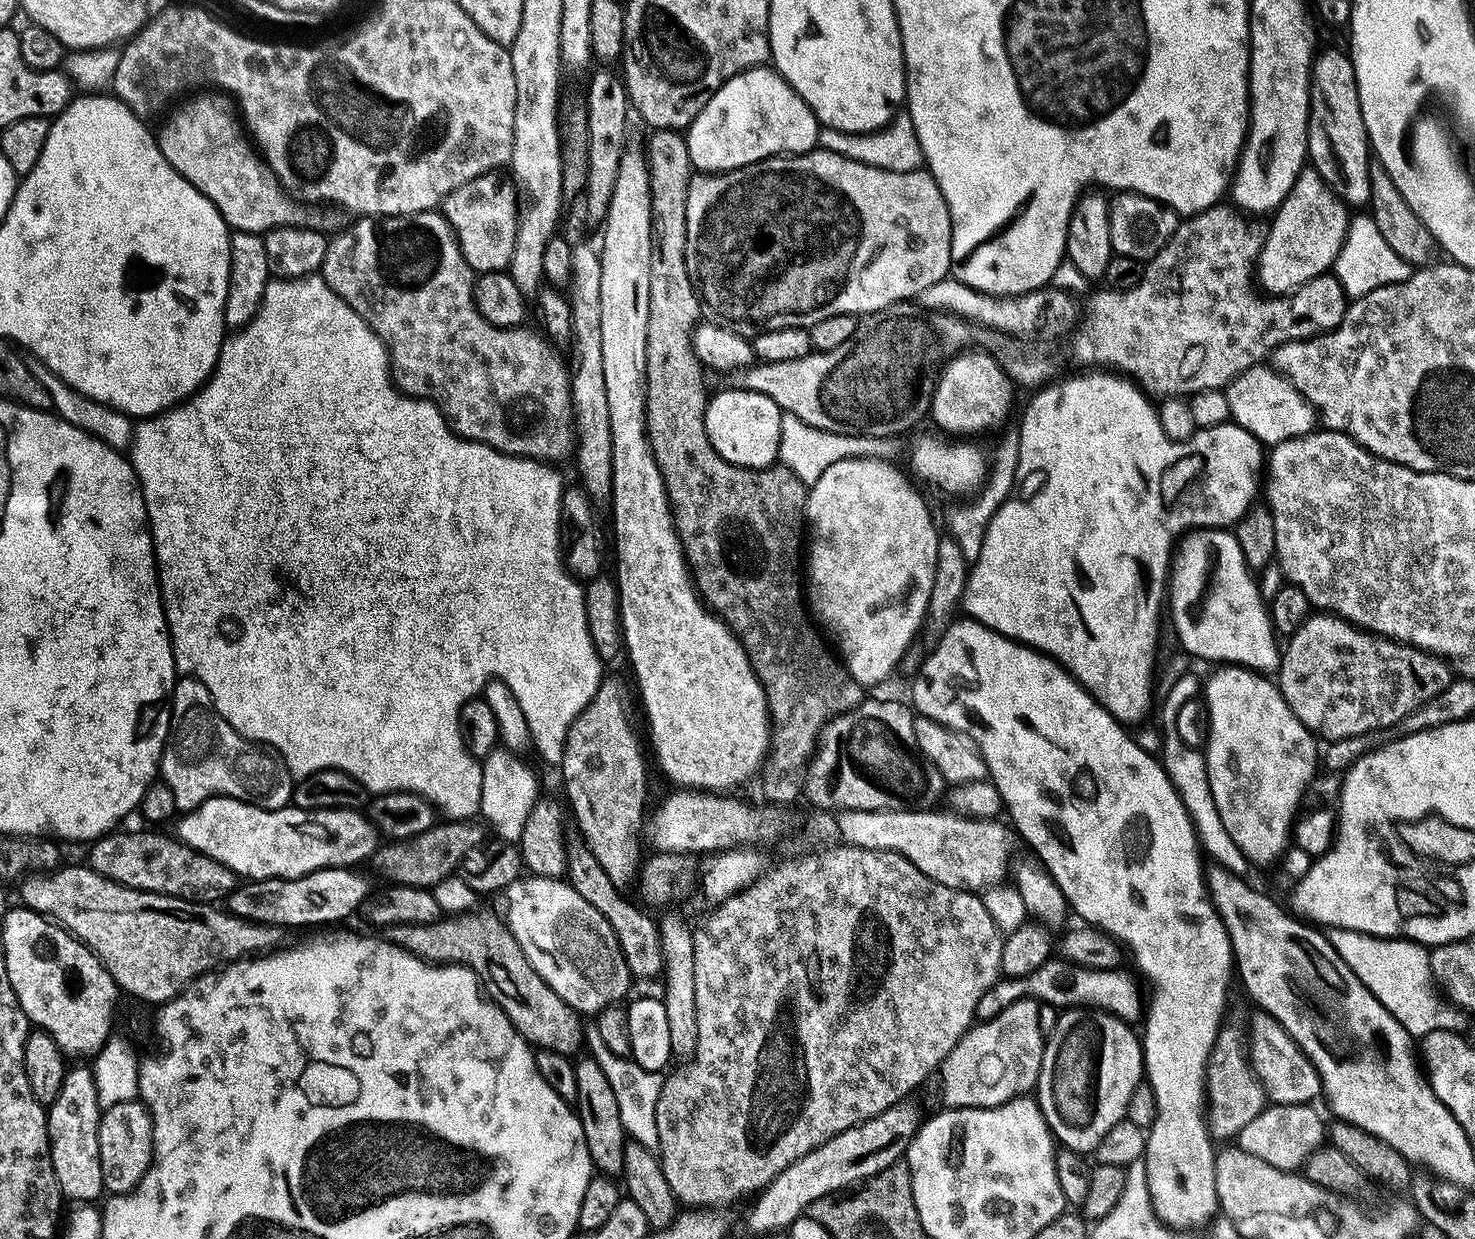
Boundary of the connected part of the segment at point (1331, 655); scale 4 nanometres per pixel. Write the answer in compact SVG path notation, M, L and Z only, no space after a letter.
M1313 614L1309 616L1298 626L1298 630L1293 636L1287 637L1285 644L1288 645L1283 645L1278 669L1280 693L1282 698L1286 698L1290 710L1294 710L1298 722L1302 722L1302 726L1309 728L1313 736L1324 742L1354 738L1358 734L1366 734L1370 730L1378 730L1391 724L1397 724L1402 718L1406 718L1406 714L1410 714L1415 708L1422 706L1424 701L1434 698L1434 694L1446 690L1446 686L1454 679L1453 669L1443 656L1433 656L1431 652L1426 652L1423 648L1415 648L1413 644L1401 644L1398 640L1390 640L1386 636L1377 636L1374 632L1365 632L1363 628L1357 628L1349 620L1331 614Z

